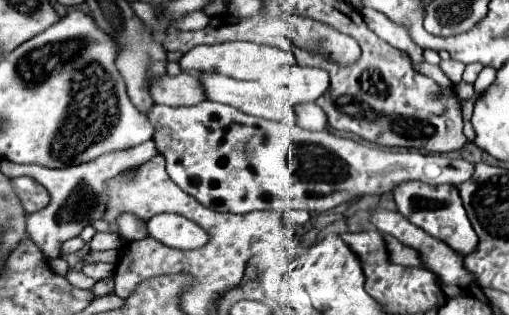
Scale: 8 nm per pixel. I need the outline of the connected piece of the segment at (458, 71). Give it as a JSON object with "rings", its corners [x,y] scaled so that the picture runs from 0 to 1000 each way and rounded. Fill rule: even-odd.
{"rings":[[[878,194],[878,200],[866,200],[866,219],[870,219],[870,232],[898,270],[902,257],[906,257],[906,238],[910,238],[910,219],[914,219],[914,206],[910,200],[902,200],[902,194]]]}

